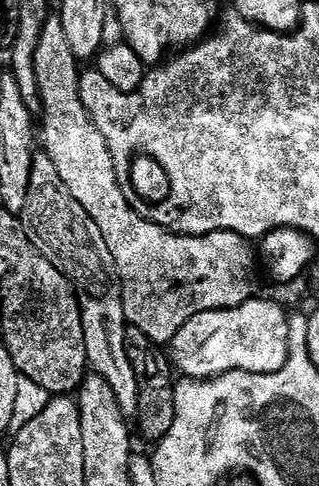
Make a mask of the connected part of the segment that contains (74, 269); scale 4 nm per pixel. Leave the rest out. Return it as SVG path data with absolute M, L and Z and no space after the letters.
M43 151L37 152L34 159L34 167L30 171L30 191L26 195L26 207L18 216L24 224L30 243L34 243L34 247L38 247L40 254L50 259L50 263L54 263L58 271L62 271L62 275L71 283L72 290L76 293L91 372L99 373L100 377L110 383L110 387L114 390L114 399L118 399L118 407L122 407L124 416L129 419L135 418L138 411L138 379L134 375L134 367L124 349L126 322L124 298L120 296L118 263L112 258L110 247L106 247L106 239L102 231L98 231L98 223L94 223L94 219L90 219L82 203L78 203L74 195L70 195L70 187L66 187L66 183L62 181L58 167L54 167L54 159L50 159Z

